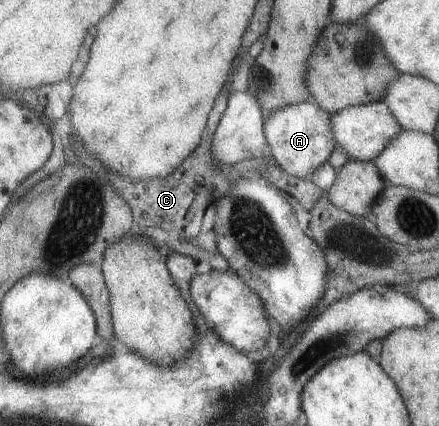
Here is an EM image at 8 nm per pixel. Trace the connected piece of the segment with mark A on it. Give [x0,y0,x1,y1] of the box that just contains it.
[262,101,334,179]

